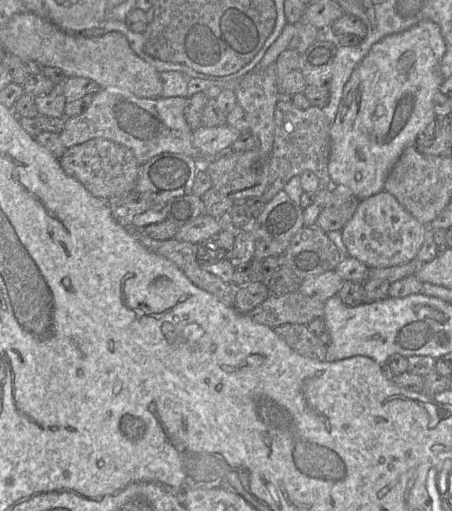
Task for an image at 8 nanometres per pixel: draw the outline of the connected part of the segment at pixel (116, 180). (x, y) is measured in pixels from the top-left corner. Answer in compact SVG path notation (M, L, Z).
M93 138L66 149L59 163L67 175L79 181L93 196L105 201L132 192L141 167L130 149L104 138Z

